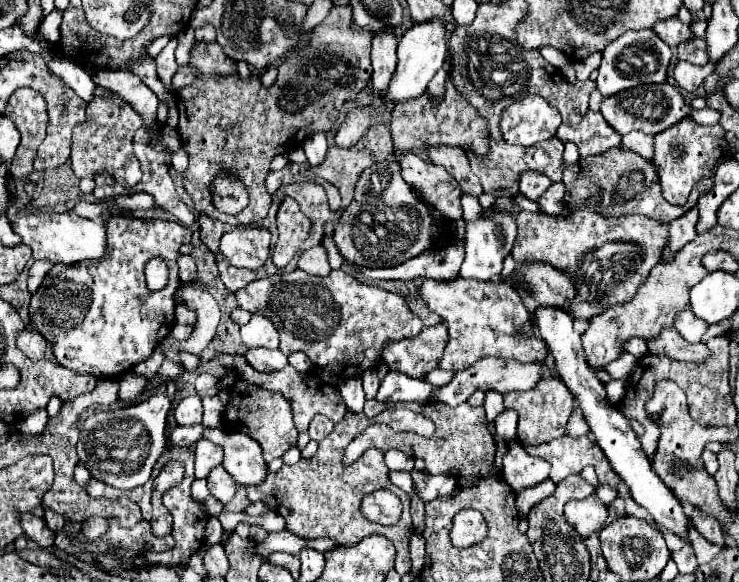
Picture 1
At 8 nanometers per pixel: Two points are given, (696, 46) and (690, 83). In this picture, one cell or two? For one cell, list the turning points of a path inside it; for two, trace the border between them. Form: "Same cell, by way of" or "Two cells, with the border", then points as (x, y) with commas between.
Two cells, with the border (678, 61), (691, 62), (691, 64), (696, 64), (697, 66), (704, 66), (705, 64), (708, 64), (708, 61)

